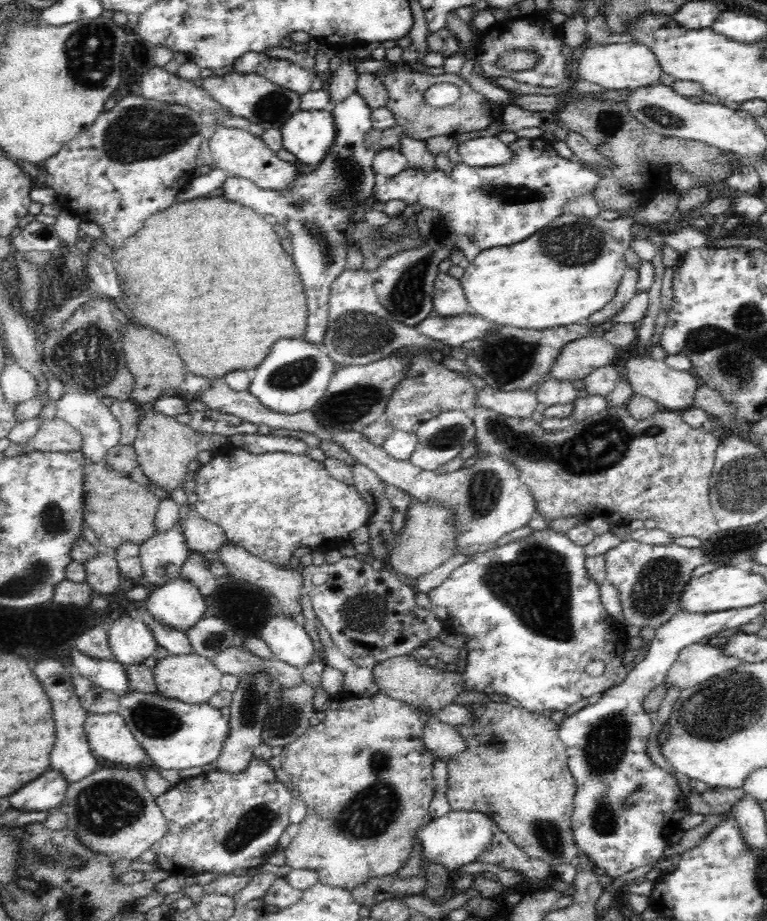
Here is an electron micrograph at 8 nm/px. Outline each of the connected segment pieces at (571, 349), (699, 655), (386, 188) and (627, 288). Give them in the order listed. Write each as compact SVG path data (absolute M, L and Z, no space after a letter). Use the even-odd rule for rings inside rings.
M580 338L562 350L548 377L572 382L581 380L600 366L612 365L614 358L616 348L604 338Z
M692 643L679 652L678 658L666 672L663 684L666 688L678 686L684 690L742 664L744 659L730 655L720 646Z
M544 135L534 139L518 137L515 142L508 145L508 148L513 154L511 161L481 169L460 162L454 165L452 171L447 174L440 169L422 171L408 166L400 174L391 176L375 185L374 201L379 200L384 205L388 200L402 200L406 206L439 210L437 223L439 235L449 238L464 253L465 259L469 263L482 251L497 246L512 246L514 243L526 240L540 229L544 229L546 225L552 224L554 220L564 214L564 208L567 207L568 202L585 196L585 194L594 193L596 184L602 179L602 174L583 167L578 160L570 162L558 155L553 142L546 140ZM468 236L473 236L475 241L470 241Z
M626 268L620 286L614 298L598 311L596 314L587 318L586 324L602 324L606 320L610 320L612 315L622 311L622 307L638 292L639 269Z

